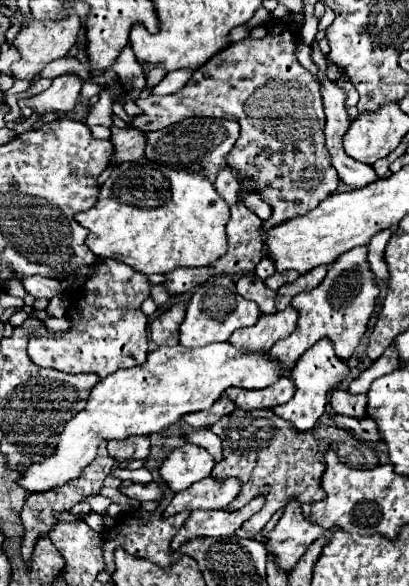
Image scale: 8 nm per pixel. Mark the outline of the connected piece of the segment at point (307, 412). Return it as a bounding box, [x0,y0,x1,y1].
[272,340,348,432]

